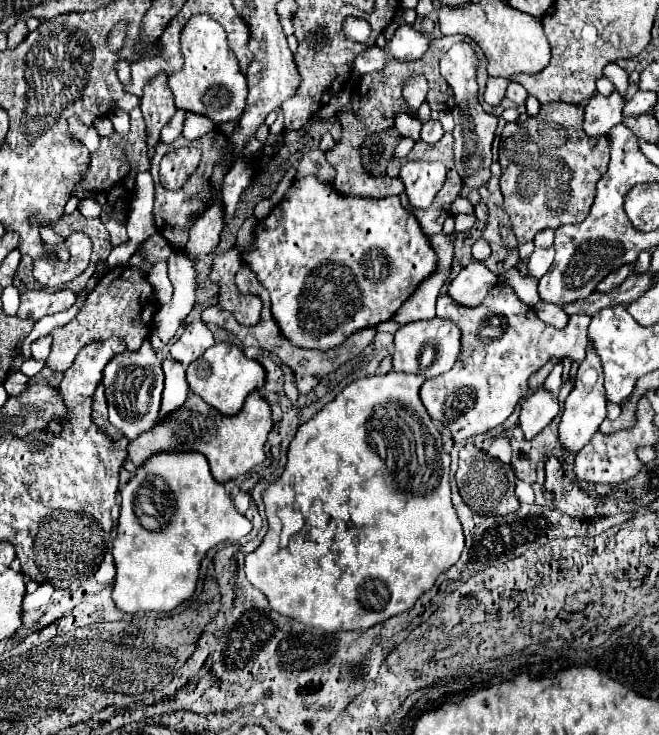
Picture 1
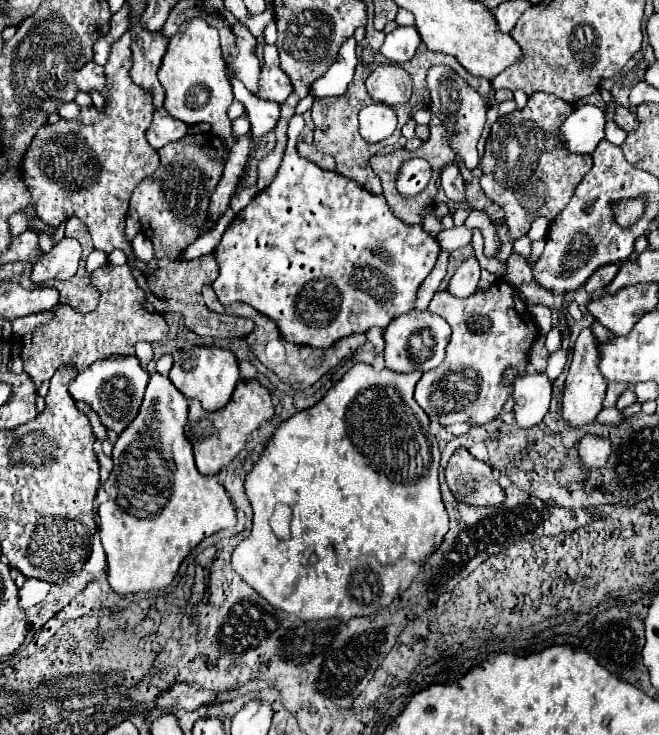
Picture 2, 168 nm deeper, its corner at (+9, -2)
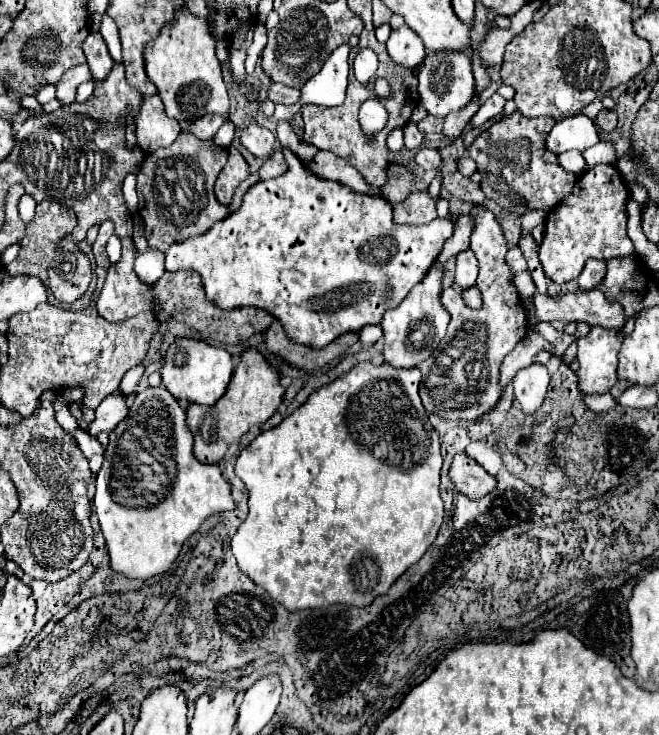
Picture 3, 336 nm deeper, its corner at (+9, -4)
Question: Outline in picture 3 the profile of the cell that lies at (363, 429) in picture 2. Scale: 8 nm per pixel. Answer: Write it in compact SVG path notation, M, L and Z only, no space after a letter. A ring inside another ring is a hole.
M359 363L359 365L355 365L347 375L343 375L343 377L335 379L333 383L329 383L329 385L321 387L319 391L315 391L315 393L313 393L293 415L289 415L281 425L277 425L277 427L273 427L273 429L269 429L269 431L263 431L261 435L257 435L257 439L255 439L251 445L247 445L247 447L239 453L239 459L237 459L237 463L235 463L235 473L237 473L237 477L245 483L247 491L249 491L249 515L247 515L247 519L239 525L235 537L231 539L231 549L233 549L233 555L235 555L237 565L241 567L241 571L243 571L253 583L257 583L259 587L263 587L263 589L271 595L273 601L279 601L281 605L285 605L285 609L289 609L289 611L321 609L321 607L329 607L329 605L335 605L335 603L353 605L353 607L359 607L359 609L361 609L361 607L369 607L369 605L373 603L373 599L385 595L385 593L389 591L389 587L391 587L413 563L417 563L417 561L423 557L423 553L429 549L429 545L435 541L435 537L437 537L437 533L439 533L439 529L441 529L441 523L443 523L443 501L441 501L441 497L439 497L439 471L441 471L443 459L441 459L441 451L439 451L439 433L431 427L427 413L425 413L425 417L421 417L423 405L421 405L421 399L419 399L419 393L417 393L419 383L421 383L421 371L419 371L417 367L415 367L415 369L393 369L391 365L385 365L385 363L379 365L379 367L375 367L373 363Z

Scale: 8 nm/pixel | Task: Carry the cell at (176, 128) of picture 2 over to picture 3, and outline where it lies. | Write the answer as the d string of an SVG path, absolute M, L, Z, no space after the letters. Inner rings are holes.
M157 95L145 97L145 105L137 115L135 127L137 143L145 153L153 153L159 147L169 147L181 135L181 125L165 115L163 101Z

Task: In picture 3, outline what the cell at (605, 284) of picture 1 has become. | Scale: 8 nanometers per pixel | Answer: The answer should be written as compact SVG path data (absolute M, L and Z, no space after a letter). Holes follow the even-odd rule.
M587 261L581 277L577 279L579 289L581 291L591 291L591 289L599 287L605 279L605 273L607 273L607 263L605 261Z

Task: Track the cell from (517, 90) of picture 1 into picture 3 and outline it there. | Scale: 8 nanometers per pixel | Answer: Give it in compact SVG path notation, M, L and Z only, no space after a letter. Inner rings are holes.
M499 93L491 95L491 97L479 107L479 111L475 113L471 125L473 125L473 127L481 127L481 125L483 125L485 121L489 121L491 117L503 113L503 105L505 105L505 99L503 99Z

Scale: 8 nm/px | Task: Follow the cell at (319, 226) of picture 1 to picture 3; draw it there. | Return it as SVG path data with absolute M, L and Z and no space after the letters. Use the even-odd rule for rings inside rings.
M283 147L289 169L275 179L255 183L243 205L225 221L219 221L203 237L191 237L165 251L167 271L193 269L201 275L207 301L223 311L257 307L281 321L287 337L313 349L327 347L343 333L359 331L365 325L379 325L387 309L395 309L407 293L423 281L435 263L445 239L453 233L449 219L435 219L429 225L397 225L389 201L381 195L355 193L337 181L315 177L303 161Z

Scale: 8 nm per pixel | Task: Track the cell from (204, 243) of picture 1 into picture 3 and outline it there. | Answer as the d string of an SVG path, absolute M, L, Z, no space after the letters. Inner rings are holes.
M231 147L229 149L229 159L227 159L225 167L221 169L221 173L217 177L217 183L215 183L215 197L217 197L217 201L221 205L229 205L235 189L247 177L249 177L249 167L247 167L243 155L235 147Z

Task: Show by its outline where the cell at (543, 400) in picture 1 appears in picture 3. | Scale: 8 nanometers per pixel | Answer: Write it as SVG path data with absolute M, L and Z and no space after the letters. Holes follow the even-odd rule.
M533 363L515 375L513 379L515 399L521 403L525 415L531 415L541 409L547 395L547 385L549 385L547 367L539 363Z

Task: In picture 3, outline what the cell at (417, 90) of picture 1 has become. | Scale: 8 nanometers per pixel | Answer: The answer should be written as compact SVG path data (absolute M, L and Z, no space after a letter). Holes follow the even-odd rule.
M377 77L377 79L375 79L375 83L373 83L373 93L375 93L375 97L381 99L381 101L383 101L383 99L389 99L389 97L393 95L389 81L383 79L383 77Z

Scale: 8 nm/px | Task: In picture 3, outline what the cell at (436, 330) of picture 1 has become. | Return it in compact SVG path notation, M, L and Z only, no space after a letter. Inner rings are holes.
M433 265L433 269L429 269L429 273L425 275L425 281L417 283L409 297L405 297L405 301L397 307L397 309L389 309L389 313L384 313L381 327L383 327L383 339L385 345L383 355L385 363L393 365L395 369L413 369L417 367L421 361L429 359L433 355L433 351L439 347L439 343L443 341L445 333L447 333L447 325L449 325L449 313L447 309L439 303L439 293L441 293L441 281L443 281L443 269L437 269L437 265ZM413 323L435 323L435 345L433 347L425 347L421 351L413 349L409 335L413 331Z

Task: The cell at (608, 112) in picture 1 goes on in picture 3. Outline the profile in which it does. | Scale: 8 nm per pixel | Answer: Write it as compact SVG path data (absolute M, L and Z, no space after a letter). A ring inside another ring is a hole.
M577 113L557 121L557 125L551 129L547 137L547 149L551 149L557 155L569 149L577 149L583 153L599 141L601 137L595 121L589 119L585 113Z

